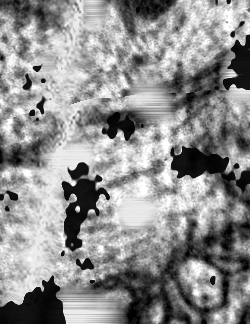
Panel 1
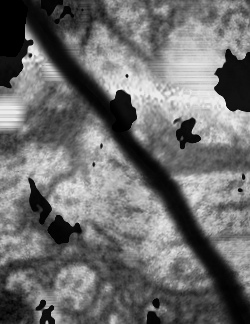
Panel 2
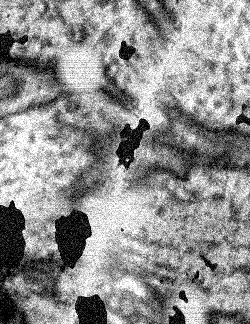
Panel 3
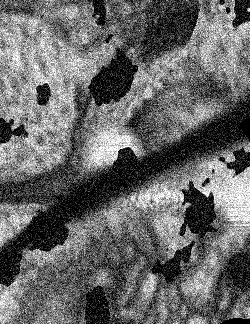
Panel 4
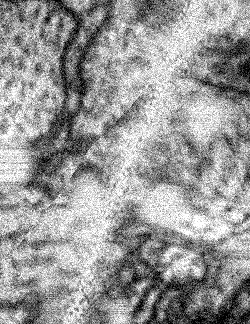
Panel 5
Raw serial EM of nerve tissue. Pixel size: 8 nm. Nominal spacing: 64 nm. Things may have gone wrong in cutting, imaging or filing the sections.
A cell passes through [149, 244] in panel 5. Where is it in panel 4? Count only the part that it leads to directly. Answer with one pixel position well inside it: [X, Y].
[139, 232]

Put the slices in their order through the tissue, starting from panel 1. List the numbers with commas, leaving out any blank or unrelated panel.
1, 2, 4, 3, 5

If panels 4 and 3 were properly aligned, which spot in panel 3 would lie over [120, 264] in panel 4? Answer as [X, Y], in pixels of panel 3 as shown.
[123, 313]

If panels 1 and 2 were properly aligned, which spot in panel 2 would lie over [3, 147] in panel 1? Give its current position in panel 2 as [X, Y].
[233, 147]

